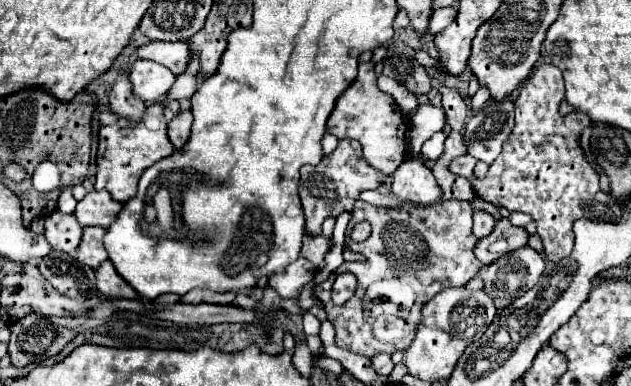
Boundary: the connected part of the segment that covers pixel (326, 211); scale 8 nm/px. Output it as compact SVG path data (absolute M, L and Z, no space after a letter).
M340 140L336 150L320 160L320 164L306 164L300 168L300 200L306 216L306 230L310 236L322 234L322 220L326 216L338 216L344 210L352 210L358 194L366 188L378 188L386 176L370 168L360 154L360 144L356 140Z

